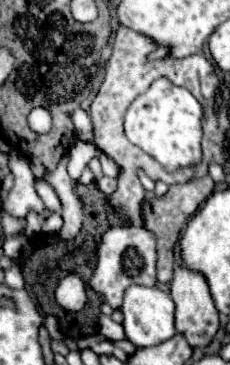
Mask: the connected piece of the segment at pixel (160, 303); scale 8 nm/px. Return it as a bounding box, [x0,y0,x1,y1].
[120,285,176,347]

